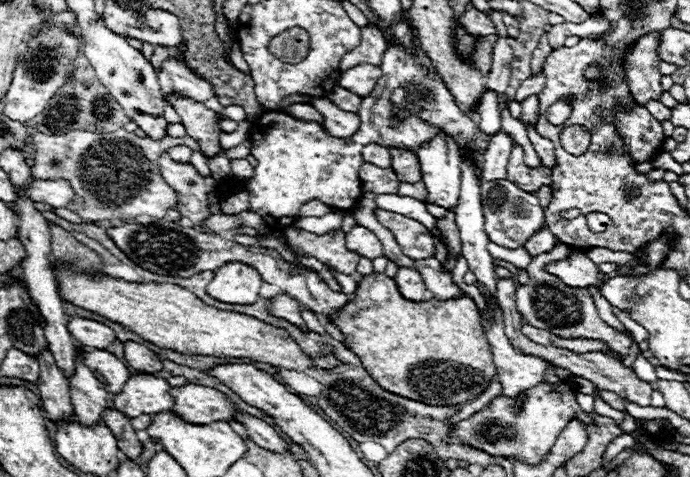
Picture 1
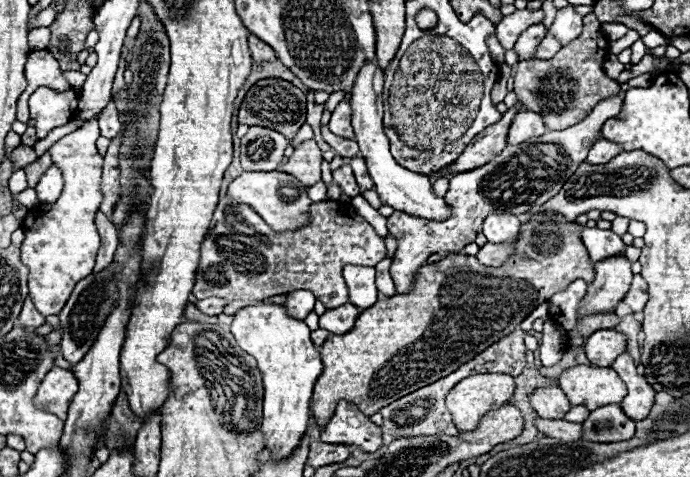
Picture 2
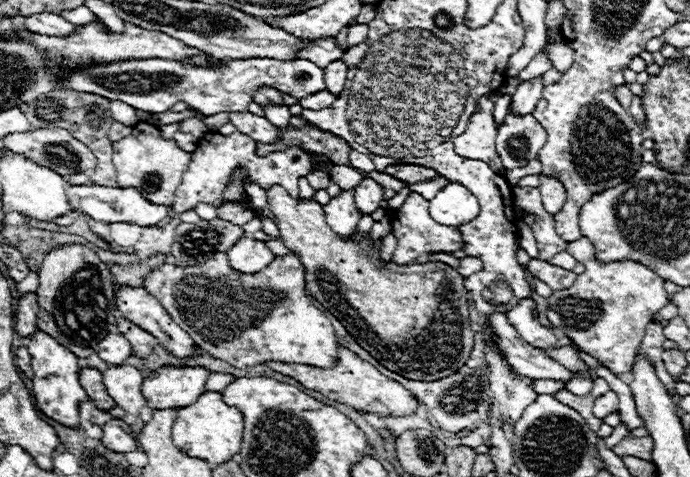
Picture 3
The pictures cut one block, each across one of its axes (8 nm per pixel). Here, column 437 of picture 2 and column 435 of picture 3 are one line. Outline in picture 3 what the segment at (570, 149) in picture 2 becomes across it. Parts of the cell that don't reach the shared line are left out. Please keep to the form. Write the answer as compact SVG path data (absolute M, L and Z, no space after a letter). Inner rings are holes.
M412 192L398 210L390 212L390 224L392 224L392 234L398 240L398 246L394 250L394 262L396 264L410 264L412 260L416 260L418 256L428 254L428 252L452 254L452 252L462 248L460 230L458 228L446 228L446 226L438 224L436 220L432 220L432 216L428 214L428 200L424 200L416 192Z

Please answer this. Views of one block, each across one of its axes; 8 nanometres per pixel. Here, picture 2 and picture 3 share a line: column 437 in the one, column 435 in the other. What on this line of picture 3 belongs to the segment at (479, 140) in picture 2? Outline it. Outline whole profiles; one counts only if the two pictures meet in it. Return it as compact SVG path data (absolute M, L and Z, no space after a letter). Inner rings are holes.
M392 164L392 166L386 166L384 172L406 184L434 180L438 176L432 168L422 168L422 166L414 166L414 164Z

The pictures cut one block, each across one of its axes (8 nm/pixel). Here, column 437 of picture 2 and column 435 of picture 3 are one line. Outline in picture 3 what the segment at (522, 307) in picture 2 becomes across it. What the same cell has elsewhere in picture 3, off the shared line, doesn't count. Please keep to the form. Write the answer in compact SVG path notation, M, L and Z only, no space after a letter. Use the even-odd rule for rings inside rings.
M280 186L270 188L266 194L282 242L300 258L306 270L308 292L342 322L350 336L366 352L370 352L372 358L376 358L384 368L408 380L422 382L434 382L452 376L462 368L462 364L466 364L474 348L474 332L470 328L470 306L468 290L464 288L464 276L442 262L410 266L398 266L390 262L388 266L384 266L378 256L378 246L372 246L370 240L356 244L354 238L350 238L348 242L338 238L338 234L334 234L324 222L324 210L318 202L294 200Z

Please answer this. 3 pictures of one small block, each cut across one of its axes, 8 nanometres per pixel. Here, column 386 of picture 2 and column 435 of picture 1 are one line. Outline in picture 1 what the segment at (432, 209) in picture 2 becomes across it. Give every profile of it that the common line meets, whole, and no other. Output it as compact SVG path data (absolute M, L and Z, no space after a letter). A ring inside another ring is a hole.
M440 134L430 144L422 146L416 152L416 156L422 164L422 182L426 184L426 190L428 190L428 202L442 206L446 210L454 208L460 196L460 156L458 156L458 148L454 140Z

